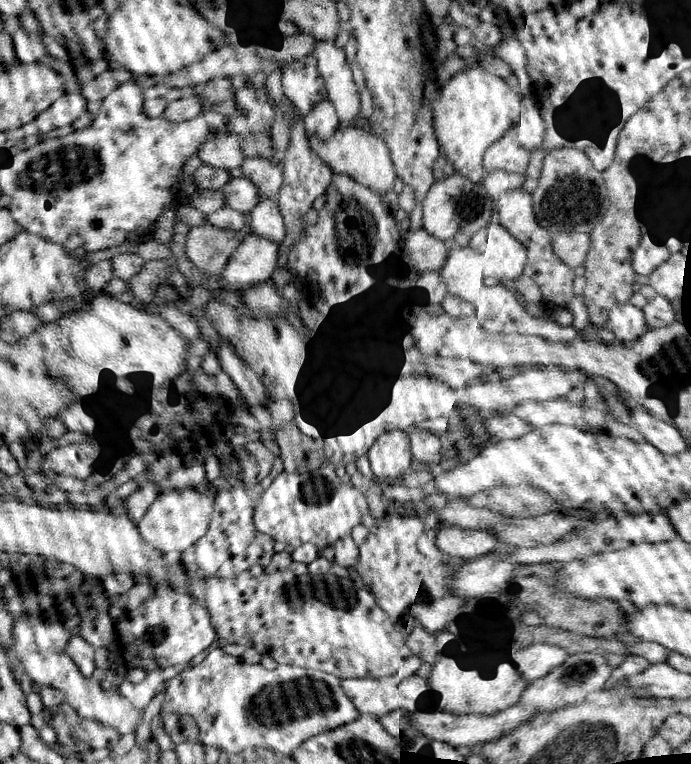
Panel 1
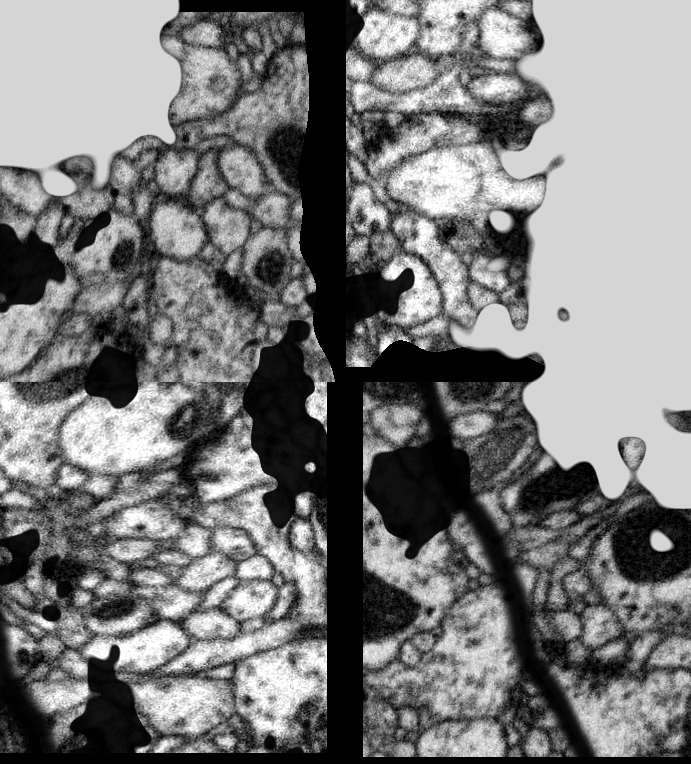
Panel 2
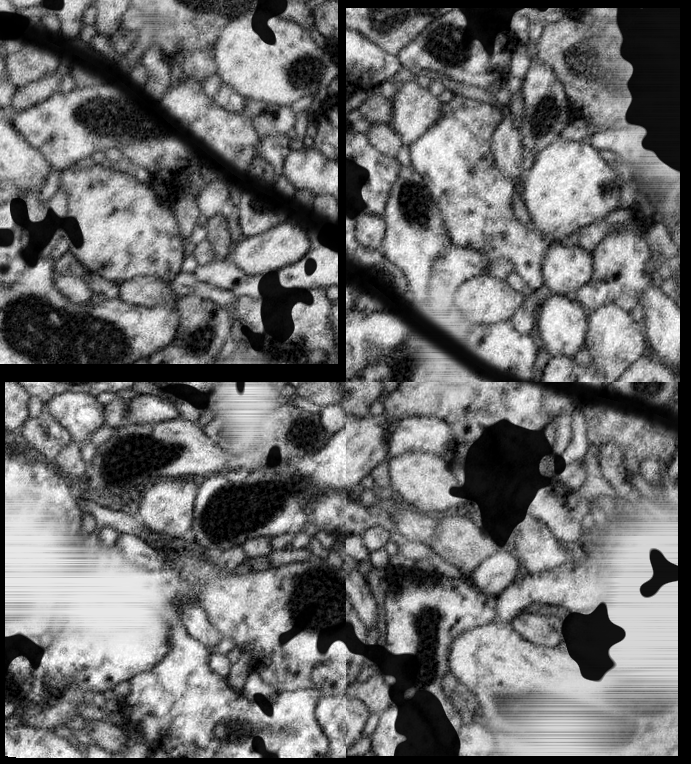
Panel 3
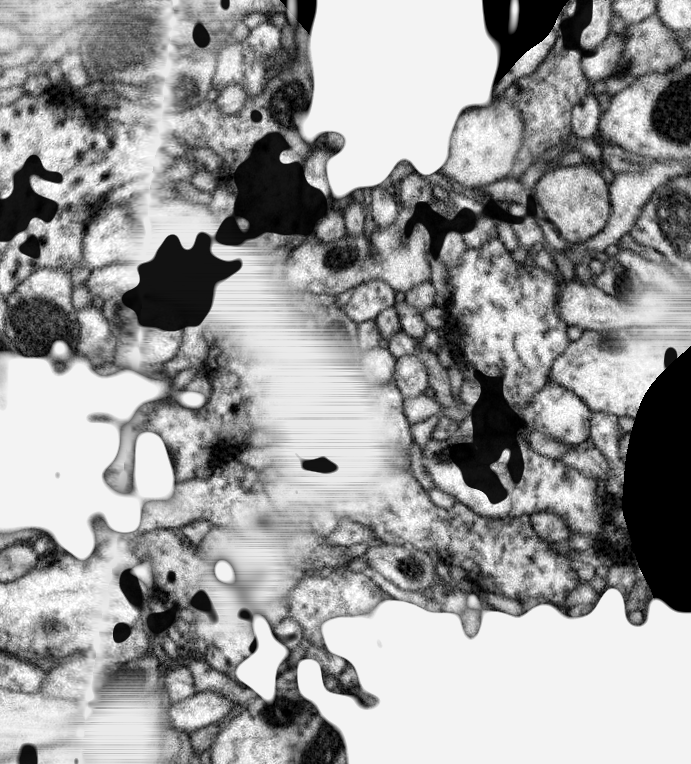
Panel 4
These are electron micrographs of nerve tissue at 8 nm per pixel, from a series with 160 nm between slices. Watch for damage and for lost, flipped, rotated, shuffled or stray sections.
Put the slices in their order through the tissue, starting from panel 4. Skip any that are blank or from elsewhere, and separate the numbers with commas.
4, 1, 3, 2

